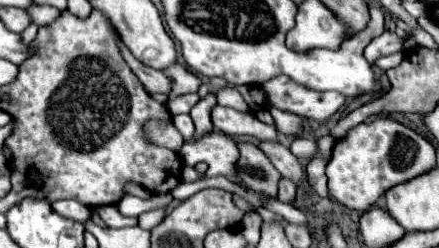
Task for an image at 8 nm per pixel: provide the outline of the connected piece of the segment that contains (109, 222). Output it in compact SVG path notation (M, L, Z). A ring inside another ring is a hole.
M100 206L98 208L98 214L100 218L104 220L104 224L108 228L124 228L124 226L134 226L136 224L136 218L128 218L128 216L122 216L116 208L112 206Z

